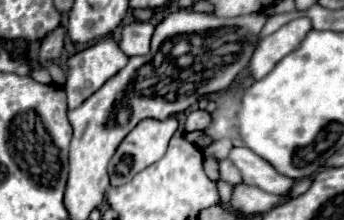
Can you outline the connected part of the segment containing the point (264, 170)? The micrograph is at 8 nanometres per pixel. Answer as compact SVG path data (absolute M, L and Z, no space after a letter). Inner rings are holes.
M246 146L232 148L230 160L238 166L243 182L248 185L255 184L260 190L270 194L284 194L292 188L292 178L278 174L272 164L268 164L264 158L260 158Z

